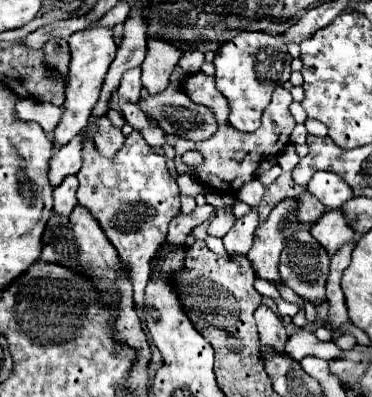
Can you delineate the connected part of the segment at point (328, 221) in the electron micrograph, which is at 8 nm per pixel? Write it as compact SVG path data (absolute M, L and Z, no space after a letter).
M327 210L313 226L311 234L319 240L319 244L327 250L329 256L333 256L343 244L353 240L353 228L347 224L347 218L343 216L343 210Z

